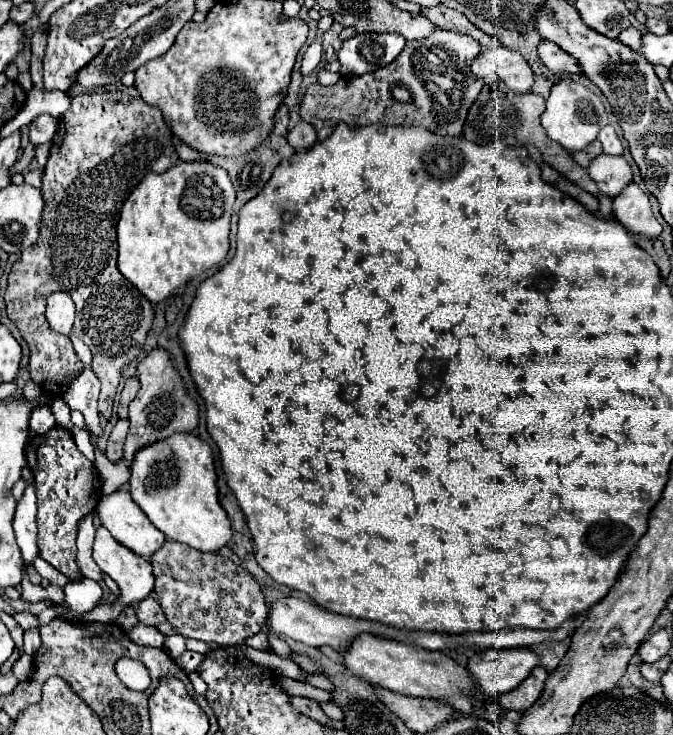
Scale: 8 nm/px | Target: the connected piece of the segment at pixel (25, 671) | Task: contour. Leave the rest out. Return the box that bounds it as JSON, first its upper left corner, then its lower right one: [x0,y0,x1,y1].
[12,655,32,681]

